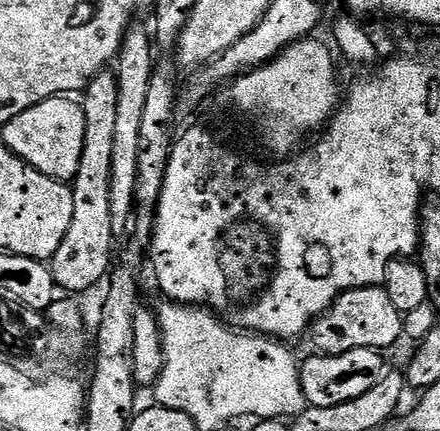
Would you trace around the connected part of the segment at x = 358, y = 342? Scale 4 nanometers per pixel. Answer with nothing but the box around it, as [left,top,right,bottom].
[309,286,404,355]

